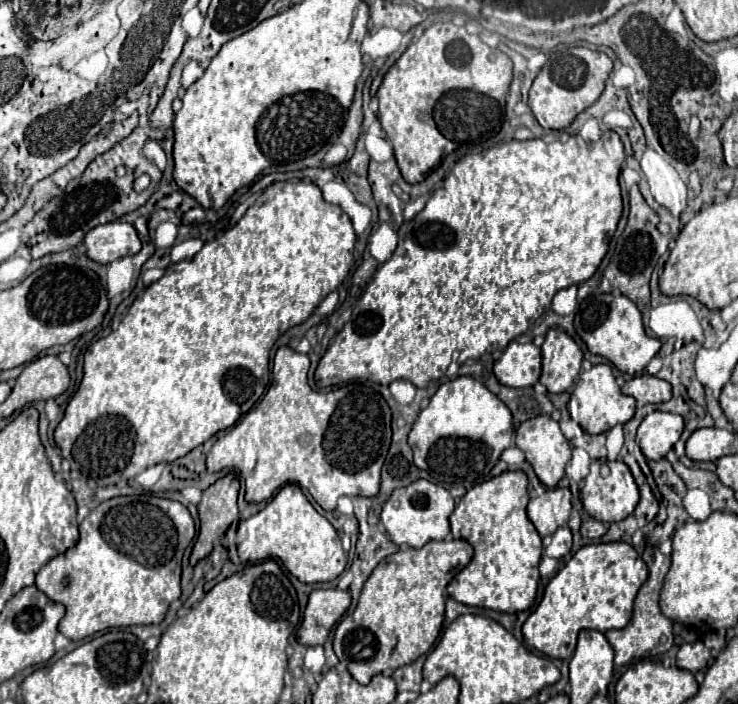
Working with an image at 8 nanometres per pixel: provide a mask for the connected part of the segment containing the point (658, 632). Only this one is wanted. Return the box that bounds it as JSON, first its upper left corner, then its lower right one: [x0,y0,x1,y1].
[605,547,673,667]

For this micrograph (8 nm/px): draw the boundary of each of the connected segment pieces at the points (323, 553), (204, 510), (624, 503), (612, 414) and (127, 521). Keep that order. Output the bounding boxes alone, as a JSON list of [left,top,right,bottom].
[[227,485,347,583],[191,473,241,565],[581,461,639,523],[567,365,635,435],[35,495,195,641]]

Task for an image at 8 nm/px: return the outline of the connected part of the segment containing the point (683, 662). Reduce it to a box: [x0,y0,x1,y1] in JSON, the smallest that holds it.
[677,641,709,673]

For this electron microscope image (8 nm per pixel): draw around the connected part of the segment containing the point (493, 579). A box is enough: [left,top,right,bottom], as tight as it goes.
[449,471,543,613]

